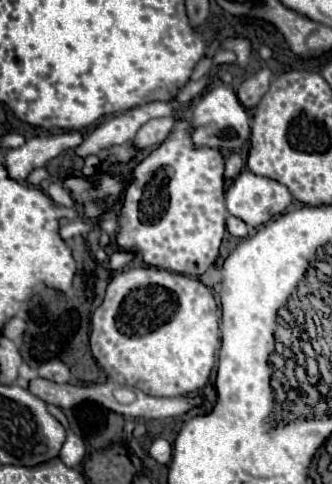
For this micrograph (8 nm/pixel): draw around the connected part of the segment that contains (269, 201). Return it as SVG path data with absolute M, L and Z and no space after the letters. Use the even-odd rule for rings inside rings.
M243 170L225 194L227 210L253 228L283 214L291 202L293 198L283 184L255 176L249 170Z

